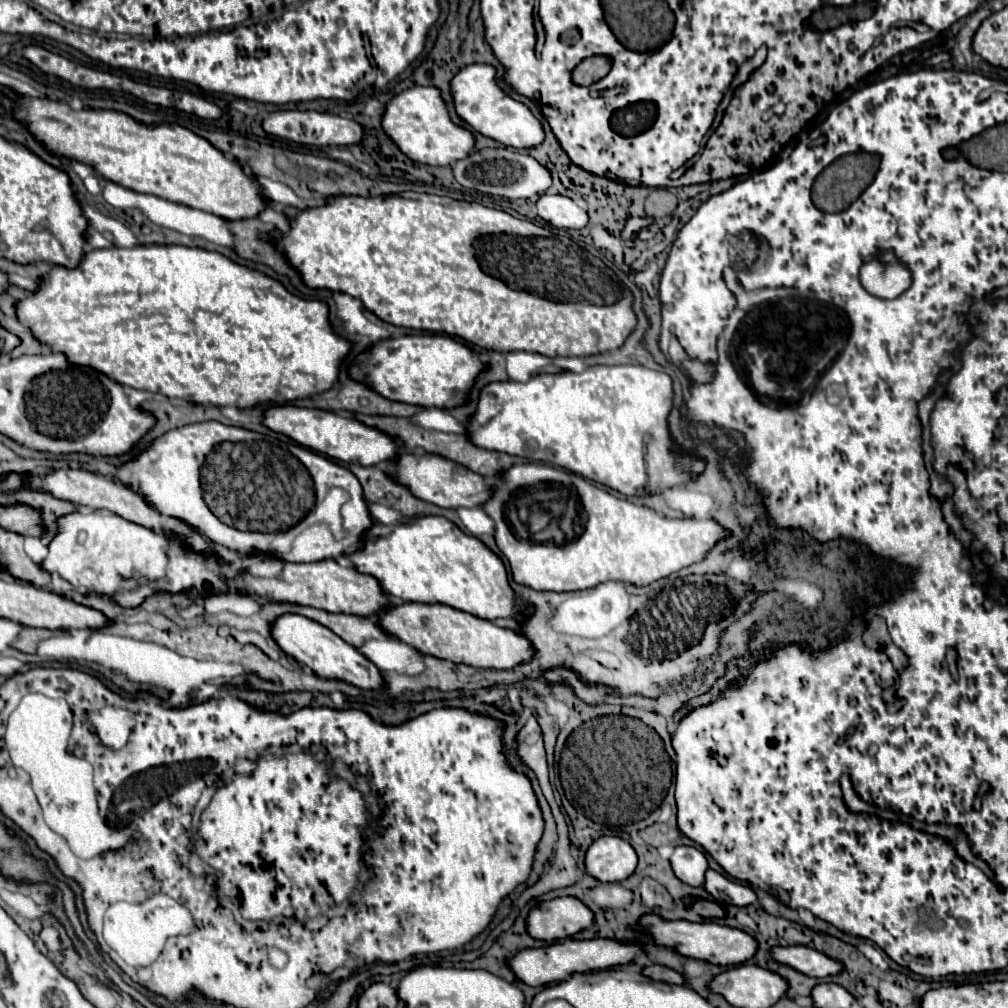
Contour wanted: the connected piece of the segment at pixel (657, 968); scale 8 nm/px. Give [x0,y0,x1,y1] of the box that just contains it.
[642,965,684,985]

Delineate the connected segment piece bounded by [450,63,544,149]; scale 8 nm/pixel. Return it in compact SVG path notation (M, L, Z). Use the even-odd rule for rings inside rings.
M468 65L462 71L458 71L452 81L452 101L458 117L468 123L474 131L478 131L484 137L490 137L506 147L516 149L530 149L544 141L544 131L540 121L530 113L530 109L512 97L508 97L494 79L494 67L490 65Z

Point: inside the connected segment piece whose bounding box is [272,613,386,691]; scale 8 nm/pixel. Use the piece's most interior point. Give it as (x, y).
(314, 646)

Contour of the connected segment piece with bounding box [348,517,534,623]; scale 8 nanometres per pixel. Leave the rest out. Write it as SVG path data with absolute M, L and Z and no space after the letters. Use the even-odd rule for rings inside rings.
M416 517L416 523L410 525L382 525L376 523L370 531L366 531L364 535L366 539L366 547L362 551L352 553L348 559L356 565L356 569L360 573L368 573L372 577L376 577L384 589L386 595L394 597L396 601L402 603L442 603L466 613L472 613L476 617L482 619L512 619L516 623L526 621L528 617L534 615L534 607L532 605L524 605L514 589L508 583L508 573L504 563L500 561L498 555L494 555L480 539L466 535L464 531L460 531L454 523L450 523L444 517Z

